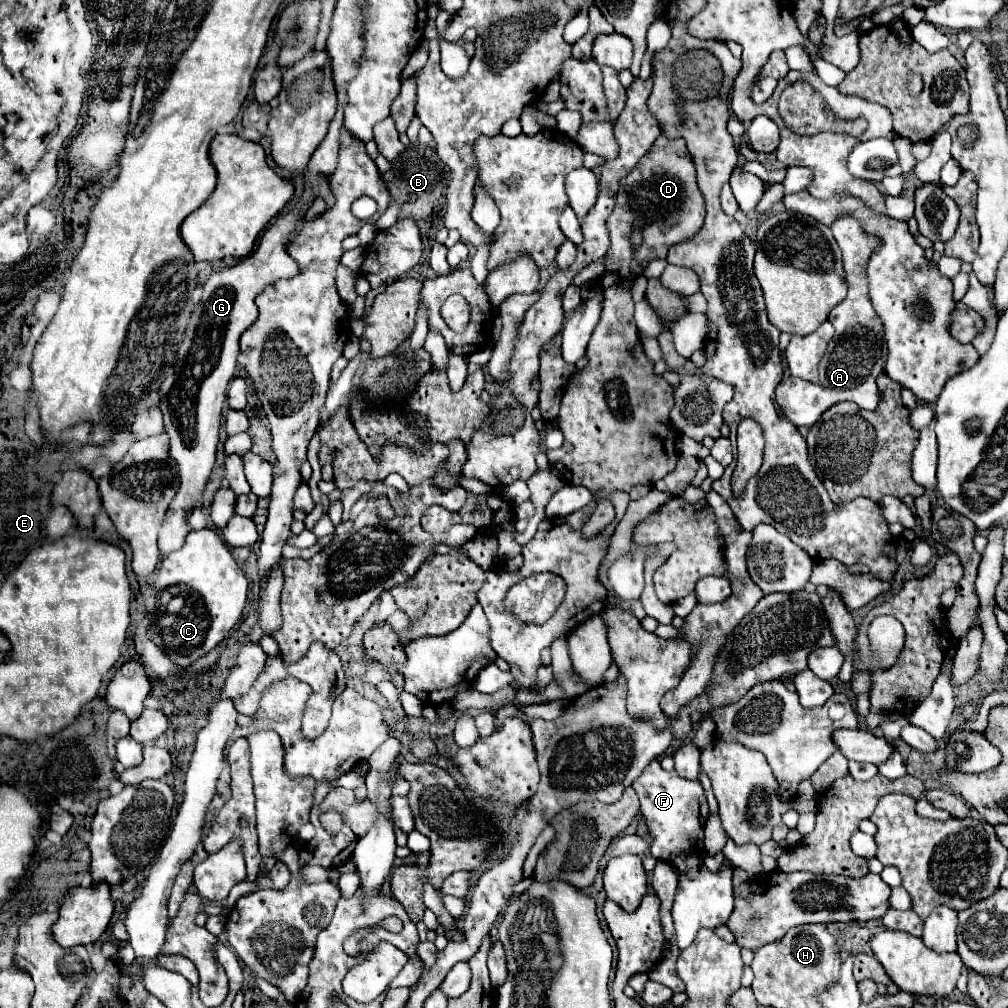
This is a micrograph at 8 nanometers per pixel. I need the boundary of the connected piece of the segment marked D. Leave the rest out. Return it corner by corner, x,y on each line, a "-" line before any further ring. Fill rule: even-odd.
661,135
653,143
649,153
635,165
635,169
631,169
629,175
623,177
623,189
617,193
617,205
615,205
613,213
609,215
609,219
607,219
611,245
609,245
609,251
605,253
605,271
603,271
603,275
605,273
617,273
619,277
625,277
625,279
639,277
645,271
645,267
649,265
649,261
665,259
669,247
697,235
697,231
701,229
703,219
705,219
705,201
703,201
703,195
701,195
701,191
697,187
693,159
687,153
685,141
683,139
667,139
665,135
-
635,227
643,235
643,245
641,245
643,255
631,243
631,233
633,233

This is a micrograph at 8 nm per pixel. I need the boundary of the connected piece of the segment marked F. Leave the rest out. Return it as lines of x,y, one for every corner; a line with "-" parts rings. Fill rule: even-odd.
653,759
643,773
635,779
633,789
641,801
641,815
653,837
651,855
659,861
671,861
679,873
679,889
673,903
673,921
679,949
689,947
701,929
715,929
725,925
733,913
733,869
731,865
711,873
697,853
703,825
709,817
709,807
701,783
679,777
675,771
665,771
657,759

